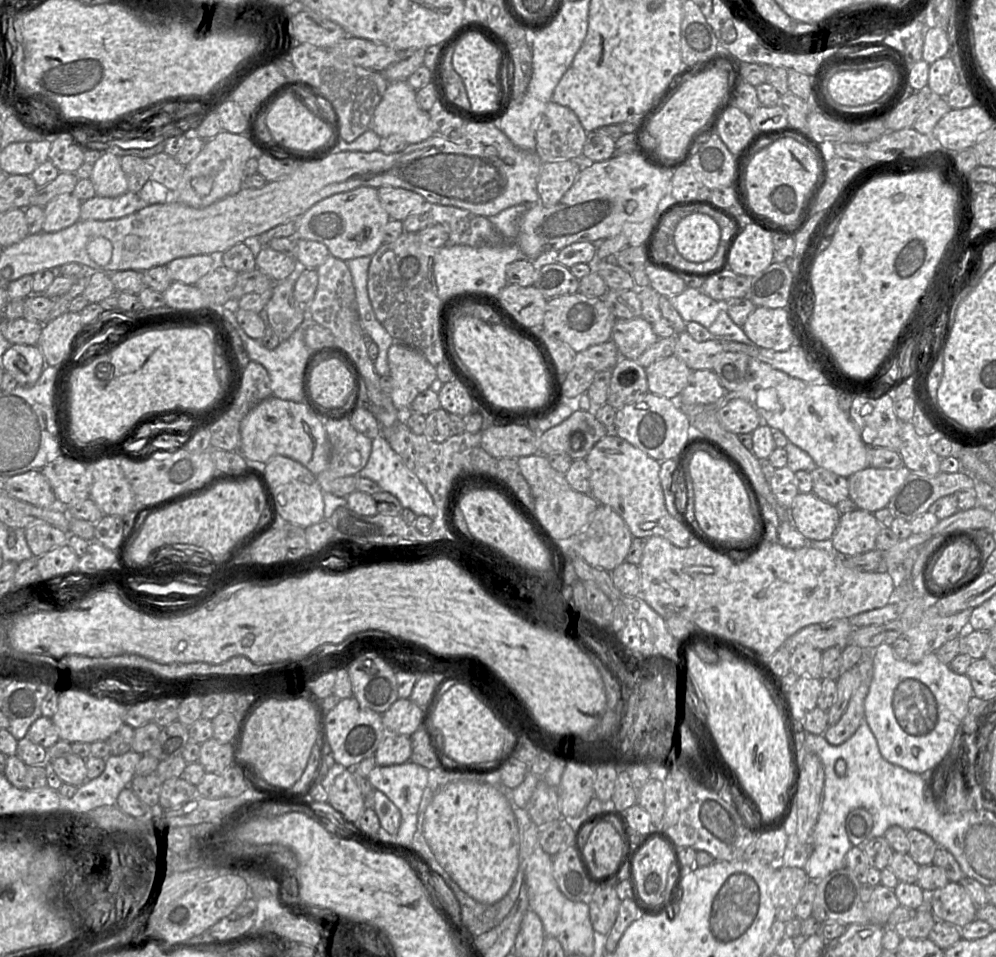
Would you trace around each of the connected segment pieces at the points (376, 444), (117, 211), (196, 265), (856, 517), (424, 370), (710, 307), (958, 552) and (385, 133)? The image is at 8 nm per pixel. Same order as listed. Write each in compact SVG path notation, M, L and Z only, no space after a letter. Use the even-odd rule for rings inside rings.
M379 435L372 440L370 457L365 467L358 473L358 477L368 478L376 482L382 491L395 496L401 503L402 508L410 509L417 516L425 515L434 518L437 514L437 507L426 487L409 470L402 458L391 448L383 435Z
M127 192L116 198L94 197L82 202L81 221L108 221L127 217L142 206L136 193Z
M194 255L174 259L167 268L173 282L195 285L215 268L215 260L211 255Z
M860 508L841 514L829 548L845 557L874 550L881 527L873 513Z
M398 342L389 348L387 360L393 405L399 412L408 412L414 399L437 379L436 367L418 350Z
M689 288L679 295L668 297L682 319L687 322L697 322L709 328L723 309L723 303L712 299L701 288Z
M963 542L947 547L930 570L930 581L937 589L944 589L957 582L970 562L970 549Z
M407 81L389 82L370 129L379 137L401 136L408 144L417 144L432 137L431 113L419 107L416 90Z

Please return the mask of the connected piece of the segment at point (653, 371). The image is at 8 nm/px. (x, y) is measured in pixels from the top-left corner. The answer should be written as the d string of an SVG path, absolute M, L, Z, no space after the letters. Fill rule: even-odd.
M675 355L659 359L645 368L648 391L671 400L677 400L693 372Z

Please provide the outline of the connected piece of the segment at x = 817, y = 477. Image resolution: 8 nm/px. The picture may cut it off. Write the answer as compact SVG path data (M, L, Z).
M816 467L812 472L813 493L822 500L837 505L849 497L848 478L835 474L825 468Z

